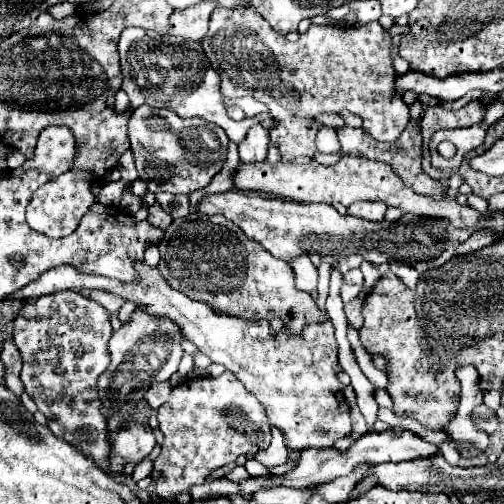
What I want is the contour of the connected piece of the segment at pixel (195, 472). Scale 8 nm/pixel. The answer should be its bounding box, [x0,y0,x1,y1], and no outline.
[155,372,271,502]

